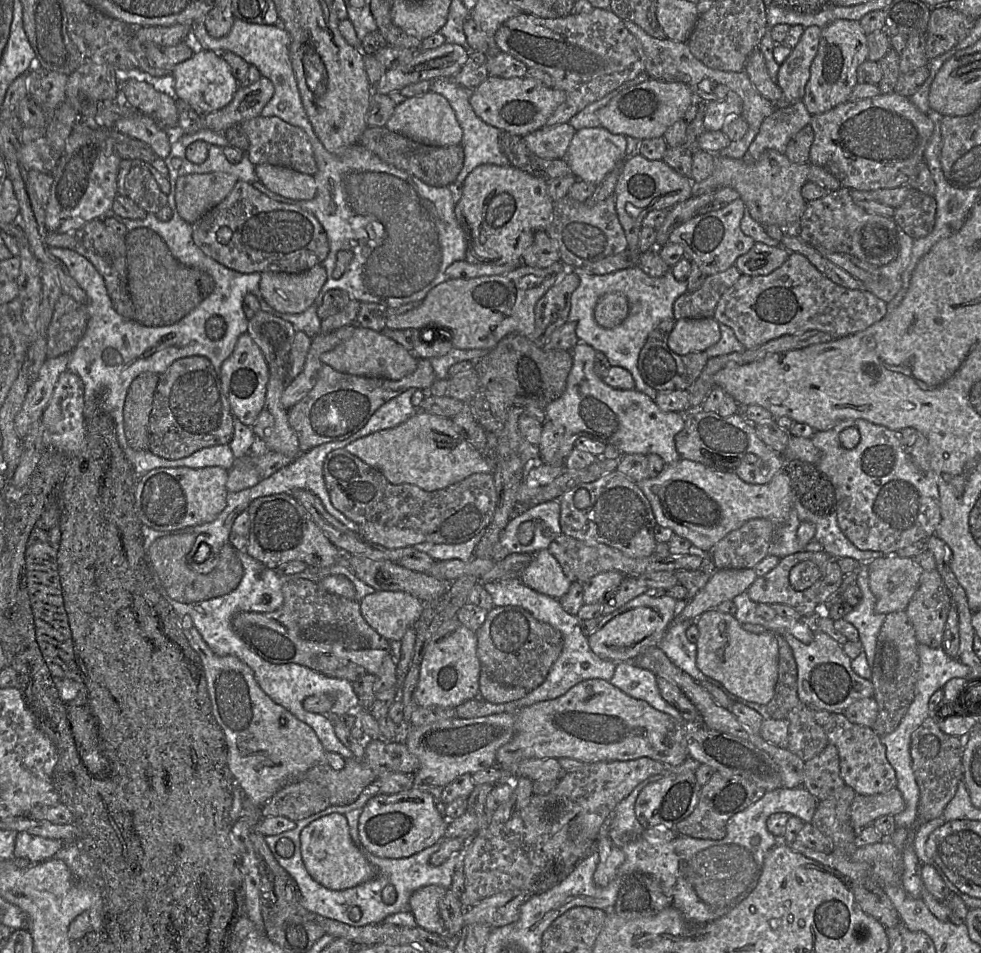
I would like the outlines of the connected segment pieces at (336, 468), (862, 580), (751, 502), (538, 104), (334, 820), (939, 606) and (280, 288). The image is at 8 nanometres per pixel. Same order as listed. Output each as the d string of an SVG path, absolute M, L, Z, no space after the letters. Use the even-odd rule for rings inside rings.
M345 448L330 452L323 466L324 480L333 506L357 524L376 522L384 526L408 528L421 532L425 542L435 544L460 544L467 542L492 522L497 493L492 473L474 473L446 488L425 491L413 484L392 484L377 469L363 462Z
M861 563L856 584L861 591L861 600L843 619L851 623L859 633L859 641L866 654L868 665L874 661L877 637L886 615L875 612L875 596L869 588L868 565Z
M688 459L665 465L663 471L654 478L636 482L652 507L657 525L670 528L675 534L688 539L694 551L711 553L713 547L728 533L740 528L754 518L764 518L773 523L776 529L783 526L795 504L795 495L784 466L765 484L750 484L743 481L734 471L721 471Z
M488 76L482 84L474 89L470 103L476 115L486 124L501 131L524 137L545 127L547 120L565 100L564 91L546 87L531 78L506 79Z
M331 813L312 821L300 833L301 855L306 870L322 886L344 890L372 880L375 869L353 842L344 814Z
M936 570L923 571L919 586L906 608L918 644L942 646L943 633L952 606L951 596Z
M321 264L301 273L260 274L263 299L271 308L285 314L299 314L313 305L327 280L326 269Z

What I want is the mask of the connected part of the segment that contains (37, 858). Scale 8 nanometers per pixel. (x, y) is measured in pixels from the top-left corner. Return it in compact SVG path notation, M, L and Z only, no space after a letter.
M19 832L15 843L14 858L28 859L32 863L43 862L53 858L65 844L61 840Z

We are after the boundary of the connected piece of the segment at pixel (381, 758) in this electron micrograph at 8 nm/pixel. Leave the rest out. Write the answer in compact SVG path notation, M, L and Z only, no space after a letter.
M371 740L364 747L362 758L345 759L342 769L332 768L325 760L306 772L294 777L291 784L280 789L263 807L262 816L284 816L297 822L333 805L348 805L357 800L362 791L385 772L414 774L419 766L418 758L403 742Z

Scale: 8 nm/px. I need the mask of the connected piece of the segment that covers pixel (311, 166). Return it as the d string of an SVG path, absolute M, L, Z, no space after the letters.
M262 115L246 120L240 125L249 139L247 154L255 166L260 164L283 166L312 176L317 172L311 143L301 128L278 117Z

